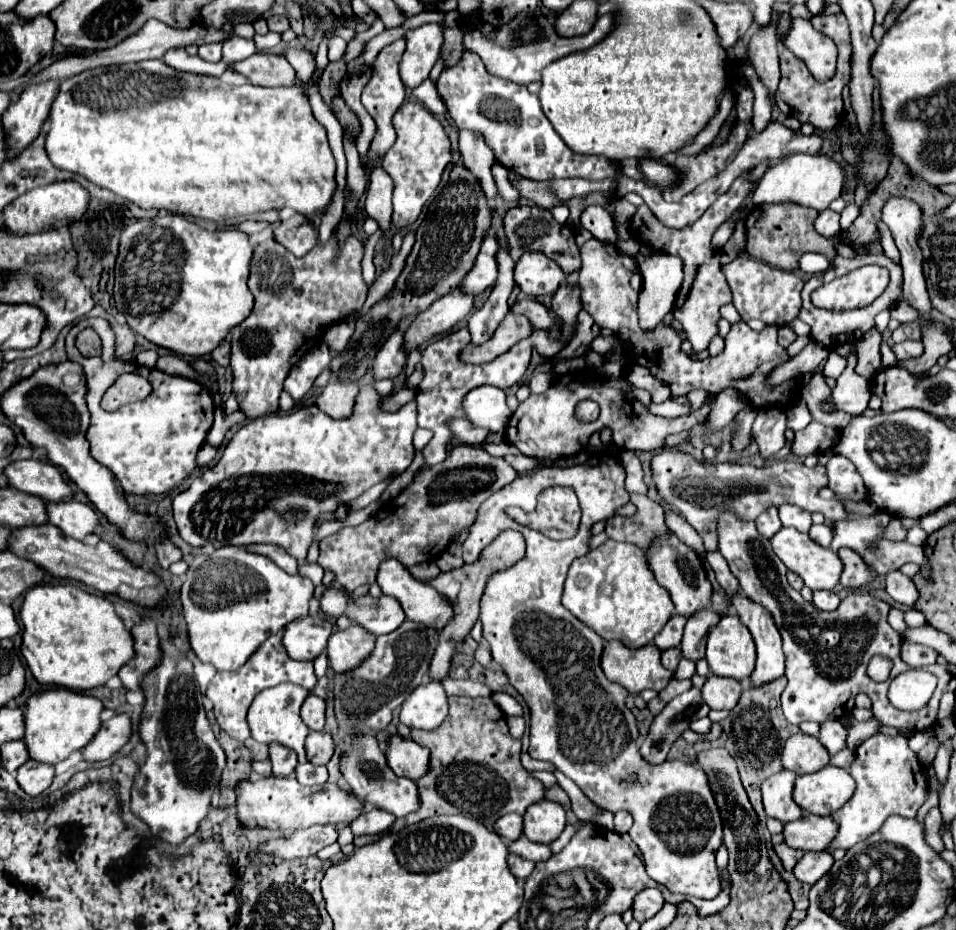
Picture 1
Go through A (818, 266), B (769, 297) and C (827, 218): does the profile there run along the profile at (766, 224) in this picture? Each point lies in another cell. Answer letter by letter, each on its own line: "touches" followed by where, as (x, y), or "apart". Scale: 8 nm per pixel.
A: touches (812, 251)
B: touches (769, 265)
C: touches (817, 231)

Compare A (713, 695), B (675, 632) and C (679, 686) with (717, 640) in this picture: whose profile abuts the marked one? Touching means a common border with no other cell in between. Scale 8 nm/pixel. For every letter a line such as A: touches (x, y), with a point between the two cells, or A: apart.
A: touches (727, 676)
B: apart
C: apart

